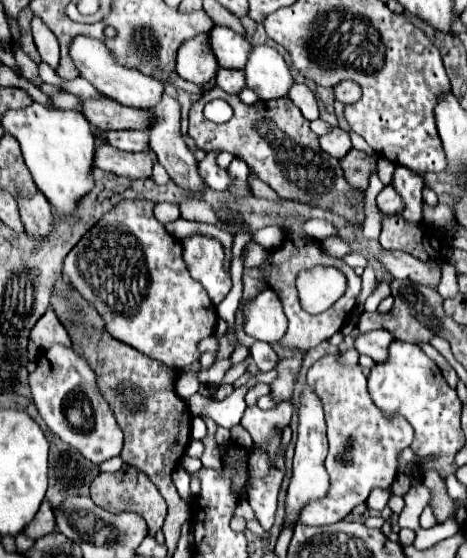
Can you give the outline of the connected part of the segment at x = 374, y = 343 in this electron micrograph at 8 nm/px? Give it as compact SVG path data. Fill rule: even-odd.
M376 329L376 331L368 331L368 333L360 333L354 341L354 349L362 355L372 357L376 363L386 361L388 357L388 345L394 337L384 331L384 329Z

